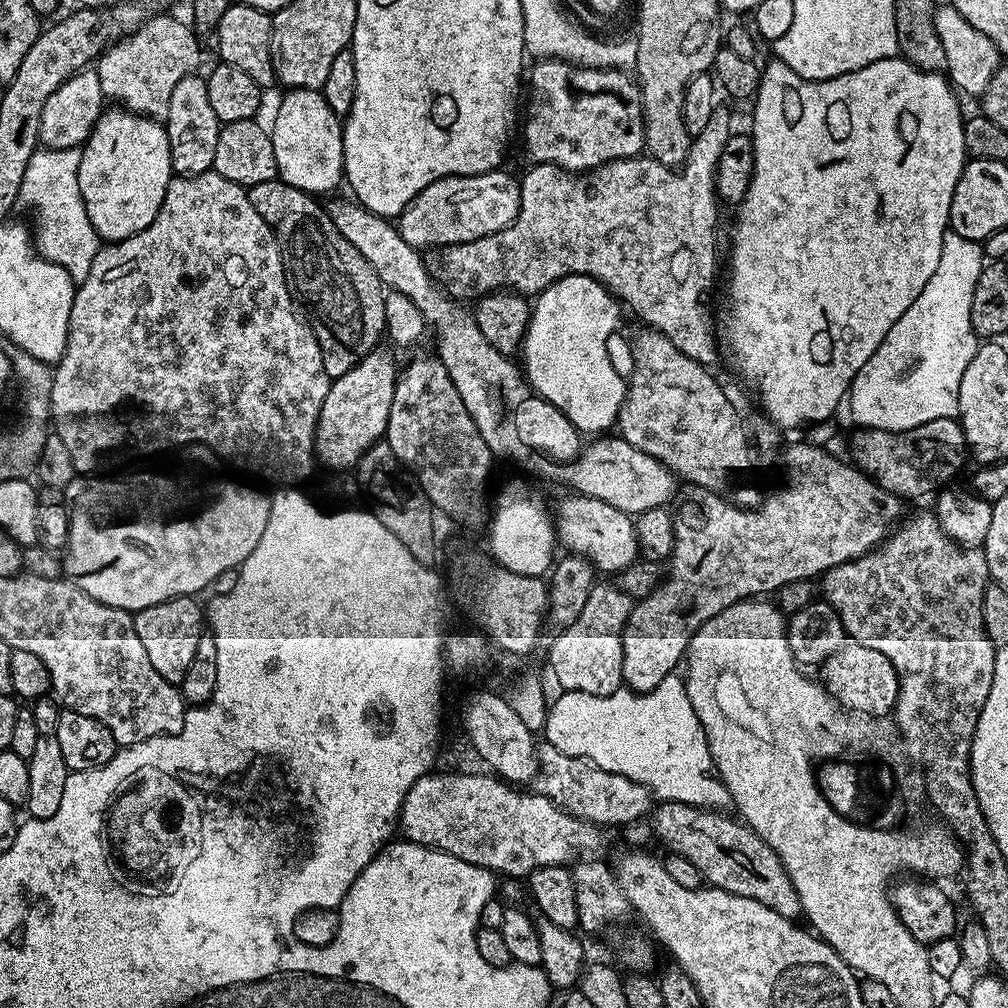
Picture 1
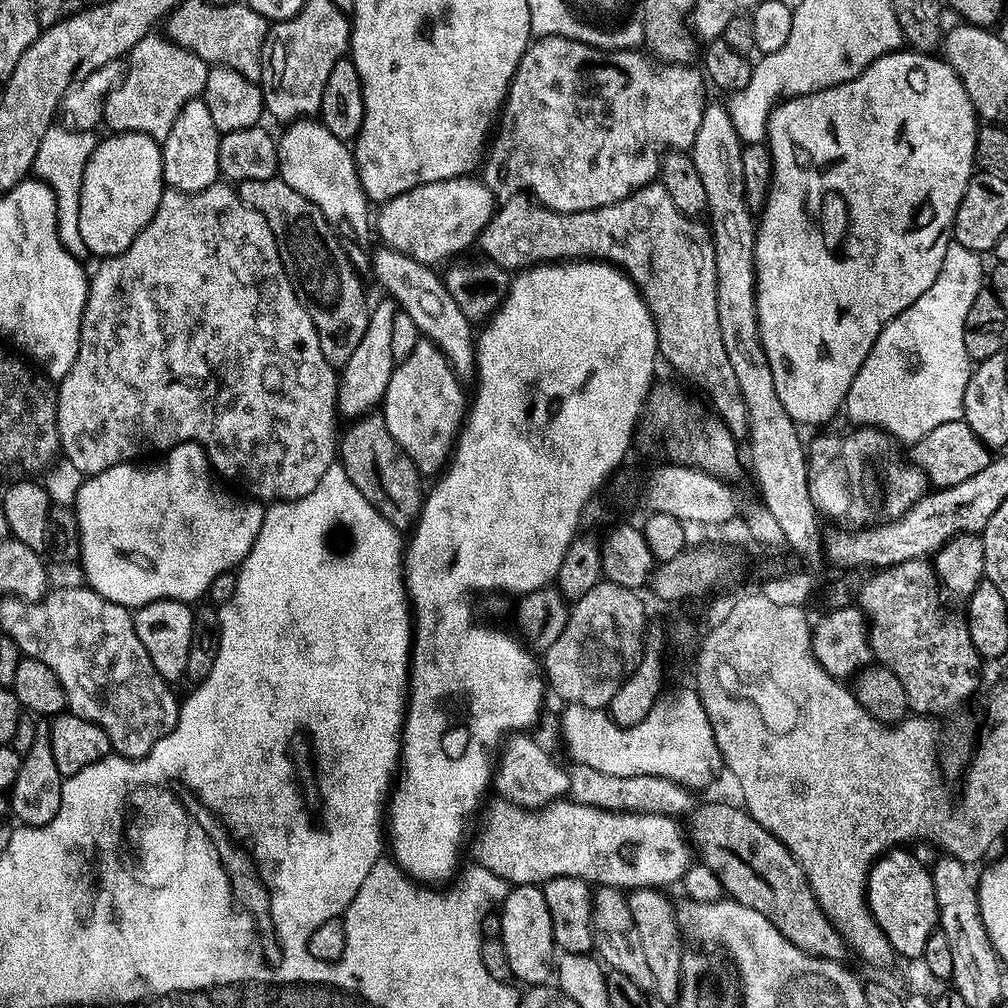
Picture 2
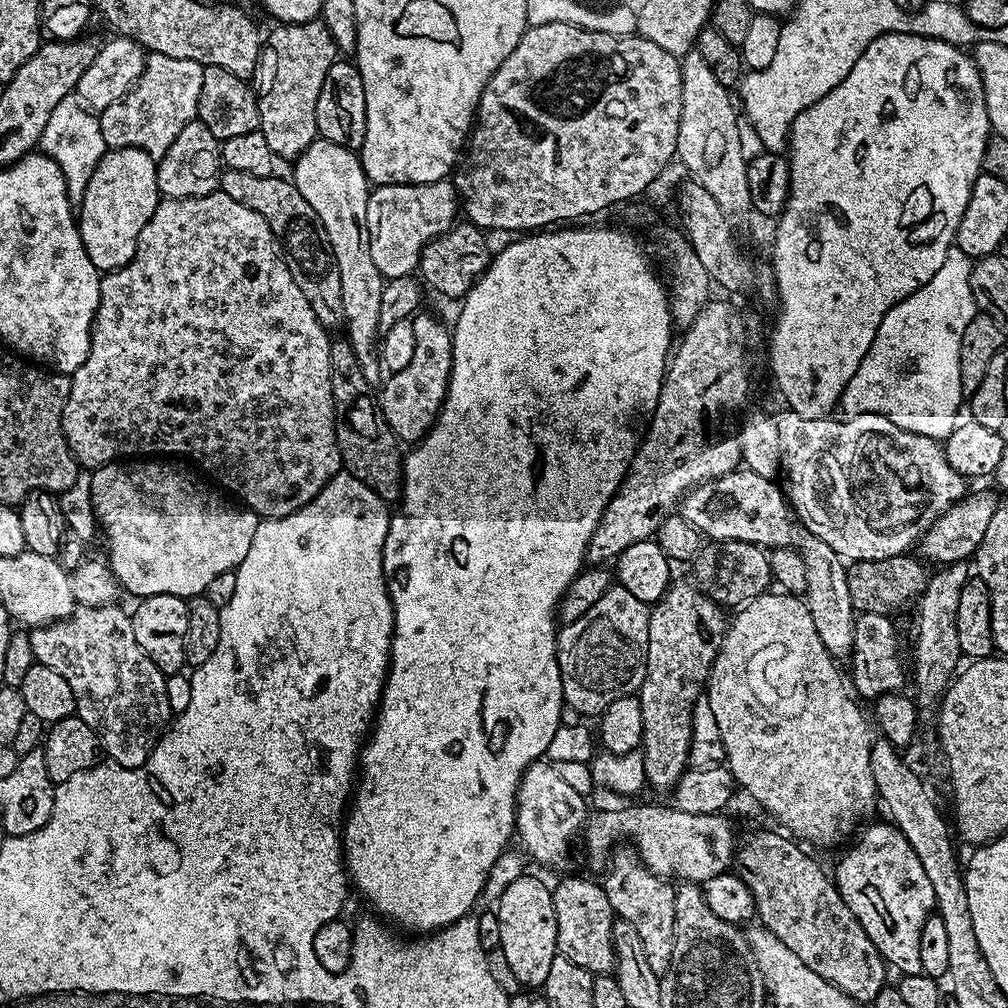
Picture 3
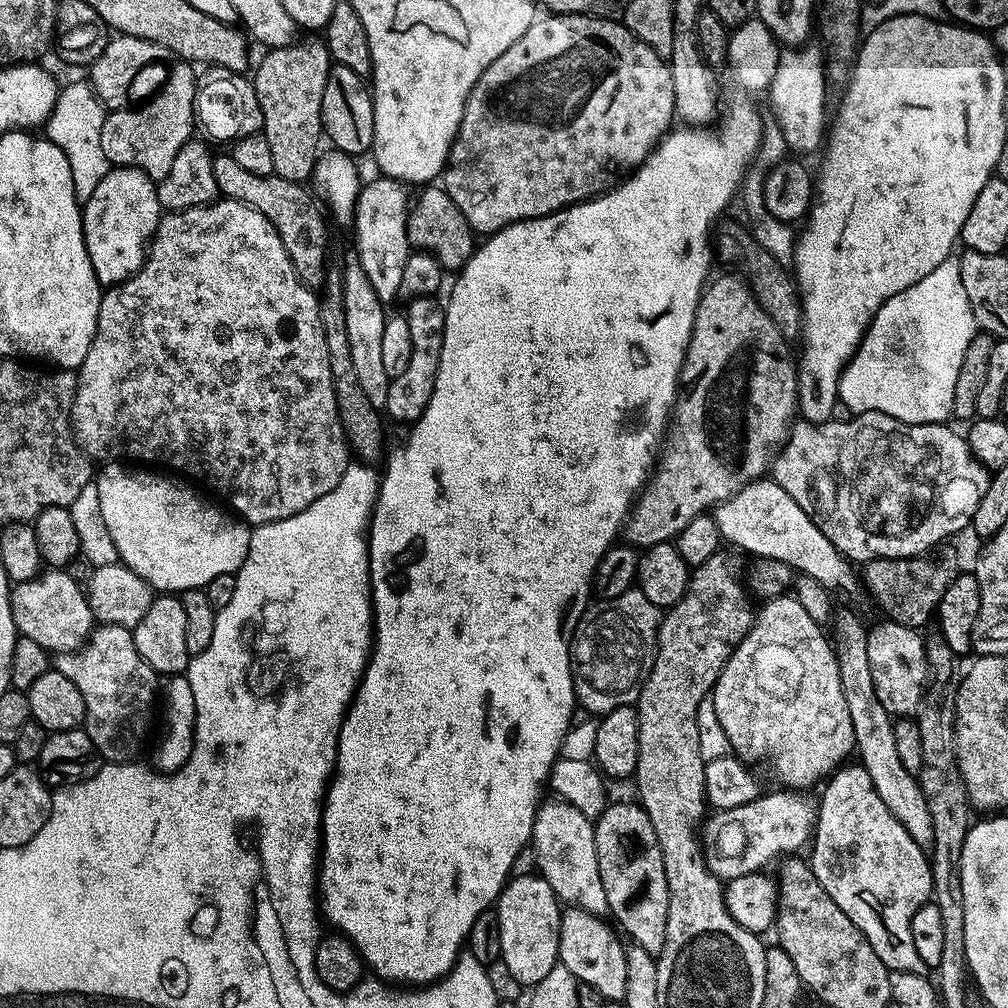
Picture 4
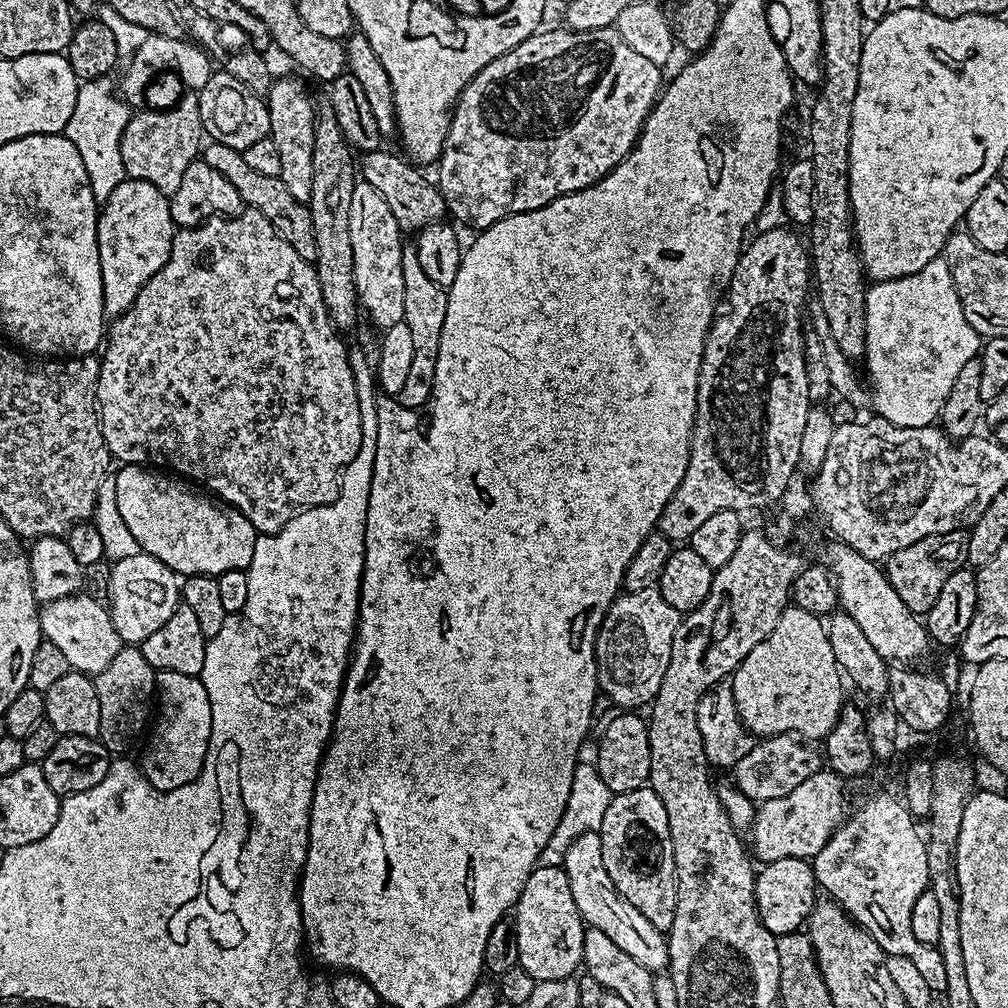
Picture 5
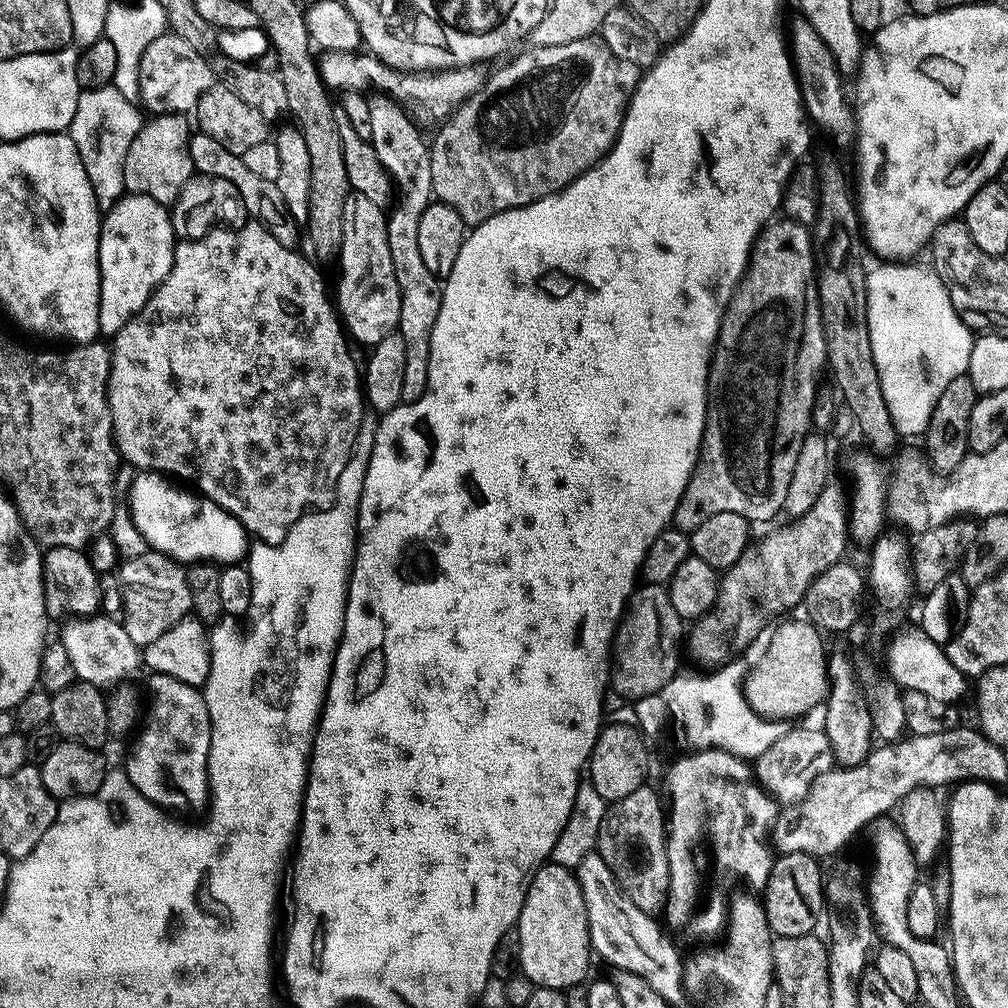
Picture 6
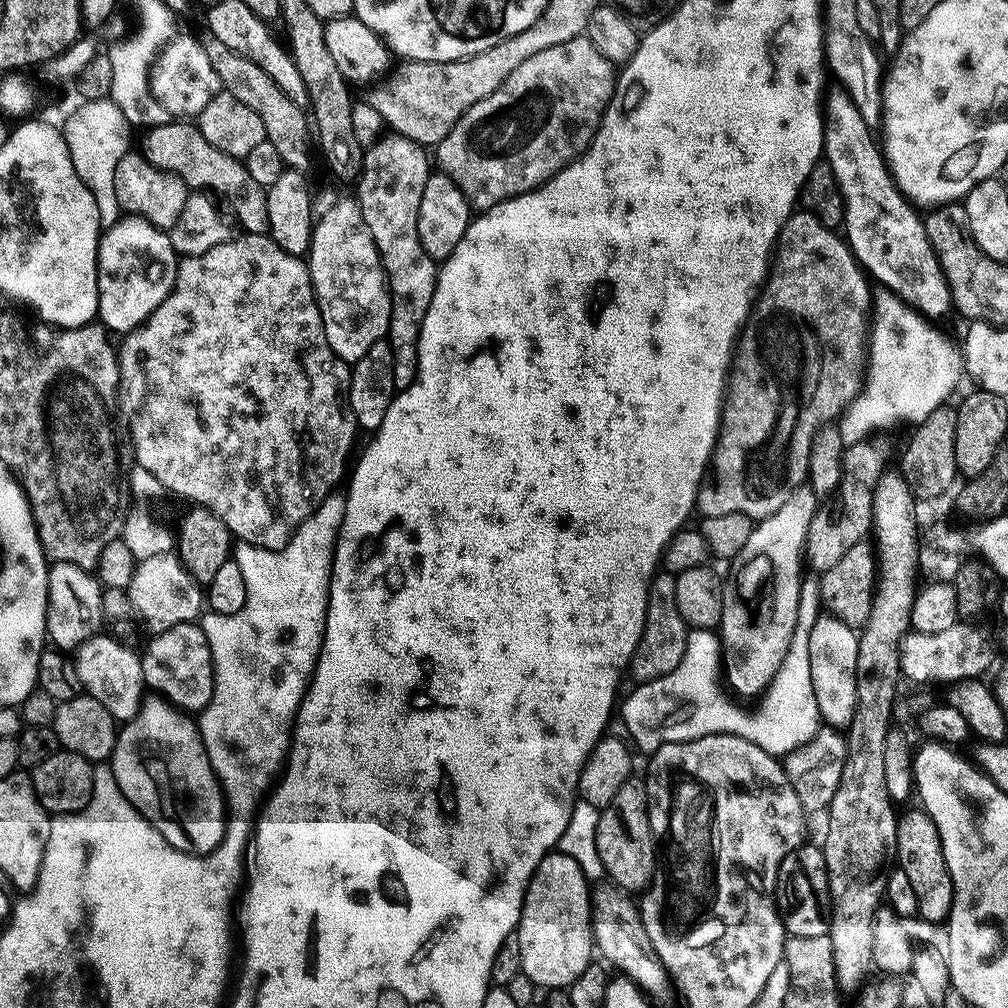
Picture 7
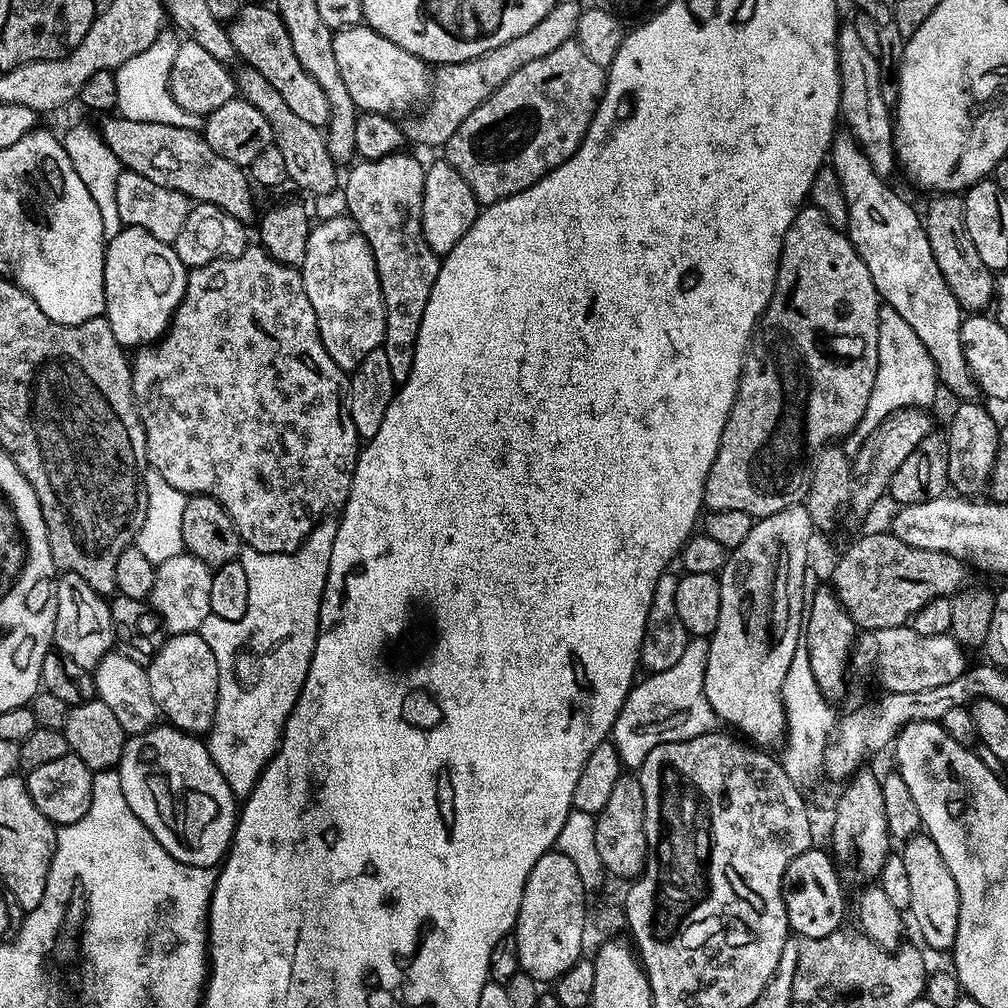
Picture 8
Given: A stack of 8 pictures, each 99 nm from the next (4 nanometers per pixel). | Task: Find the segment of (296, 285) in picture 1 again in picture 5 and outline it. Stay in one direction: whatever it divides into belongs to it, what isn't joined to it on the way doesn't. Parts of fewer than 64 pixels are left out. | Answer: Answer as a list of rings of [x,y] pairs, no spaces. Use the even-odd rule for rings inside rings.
[[[208,142],[203,145],[202,159],[206,162],[206,166],[218,170],[218,174],[222,174],[222,178],[226,178],[226,182],[230,182],[230,186],[234,186],[234,190],[238,190],[241,201],[249,209],[261,212],[286,238],[286,242],[290,242],[290,246],[294,246],[294,250],[298,250],[298,254],[302,254],[304,260],[315,261],[312,216],[308,212],[308,206],[298,202],[298,198],[294,198],[294,194],[290,194],[290,190],[286,190],[286,186],[279,176],[258,174],[258,170],[253,170],[251,166],[246,166],[243,152],[215,142]]]

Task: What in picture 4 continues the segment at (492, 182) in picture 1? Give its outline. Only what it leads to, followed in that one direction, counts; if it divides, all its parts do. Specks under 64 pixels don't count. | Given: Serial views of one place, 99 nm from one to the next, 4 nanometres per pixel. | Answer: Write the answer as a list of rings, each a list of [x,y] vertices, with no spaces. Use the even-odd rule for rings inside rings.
[[[375,178],[361,187],[356,199],[354,227],[356,226],[356,249],[354,255],[360,261],[374,294],[385,302],[400,296],[402,266],[408,261],[410,247],[407,242],[406,222],[410,207],[410,192],[398,180]]]

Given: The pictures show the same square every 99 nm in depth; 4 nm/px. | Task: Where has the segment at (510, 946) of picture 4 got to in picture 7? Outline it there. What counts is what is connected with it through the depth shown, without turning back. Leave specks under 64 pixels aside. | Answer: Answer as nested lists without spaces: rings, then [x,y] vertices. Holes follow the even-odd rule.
[[[559,850],[544,856],[524,895],[515,933],[522,946],[520,970],[540,990],[567,989],[594,960],[590,881],[578,862]]]

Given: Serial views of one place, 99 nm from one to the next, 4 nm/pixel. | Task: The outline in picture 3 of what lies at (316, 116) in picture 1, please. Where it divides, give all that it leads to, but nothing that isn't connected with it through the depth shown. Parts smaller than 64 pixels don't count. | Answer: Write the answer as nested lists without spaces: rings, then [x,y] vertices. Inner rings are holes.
[[[323,138],[312,141],[310,147],[298,156],[293,165],[293,184],[306,202],[313,206],[314,212],[322,219],[323,228],[326,230],[328,245],[338,270],[338,278],[342,282],[342,310],[344,311],[343,331],[346,333],[347,342],[353,348],[354,356],[358,360],[362,374],[372,386],[379,385],[382,380],[382,361],[378,355],[378,345],[382,340],[380,319],[378,313],[382,303],[382,290],[386,283],[384,275],[374,266],[374,258],[370,256],[370,242],[372,229],[368,220],[368,202],[370,194],[370,181],[361,165],[359,155],[350,148],[338,146]]]

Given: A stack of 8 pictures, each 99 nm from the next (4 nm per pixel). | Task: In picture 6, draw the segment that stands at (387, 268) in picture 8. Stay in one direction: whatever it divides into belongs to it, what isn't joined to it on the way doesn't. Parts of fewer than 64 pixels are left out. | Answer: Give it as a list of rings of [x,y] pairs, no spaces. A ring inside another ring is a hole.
[[[380,94],[368,96],[370,106],[370,140],[374,146],[374,154],[378,154],[378,162],[388,173],[394,192],[400,197],[392,208],[392,213],[387,213],[384,226],[386,230],[386,242],[390,246],[390,262],[394,262],[394,278],[398,278],[398,290],[400,291],[400,323],[398,335],[402,338],[402,346],[406,346],[406,366],[402,370],[402,394],[401,401],[411,402],[417,400],[426,390],[428,385],[428,359],[430,358],[430,334],[434,322],[438,318],[438,310],[442,306],[442,294],[444,289],[441,281],[434,274],[430,274],[426,262],[422,262],[422,254],[418,251],[418,222],[422,222],[422,214],[428,204],[433,203],[432,179],[430,178],[430,144],[420,131],[421,125],[416,123],[396,103],[395,100]]]

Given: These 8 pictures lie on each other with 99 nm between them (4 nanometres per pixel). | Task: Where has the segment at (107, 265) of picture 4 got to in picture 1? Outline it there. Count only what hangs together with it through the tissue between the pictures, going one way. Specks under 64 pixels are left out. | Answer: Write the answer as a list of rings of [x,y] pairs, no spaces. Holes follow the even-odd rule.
[[[127,110],[119,111],[105,111],[100,121],[92,127],[91,134],[82,145],[78,166],[78,186],[82,202],[86,206],[86,214],[104,242],[125,240],[146,230],[146,226],[154,222],[168,185],[174,179],[167,127],[159,119],[138,116]]]

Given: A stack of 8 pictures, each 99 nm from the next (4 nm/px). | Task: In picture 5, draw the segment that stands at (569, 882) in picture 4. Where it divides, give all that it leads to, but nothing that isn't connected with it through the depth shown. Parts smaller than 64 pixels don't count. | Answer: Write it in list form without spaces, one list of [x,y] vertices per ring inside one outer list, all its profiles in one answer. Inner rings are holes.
[[[599,831],[582,834],[566,850],[563,870],[566,878],[570,878],[570,894],[574,894],[574,906],[578,906],[580,917],[588,928],[597,928],[614,942],[614,946],[624,950],[634,962],[643,968],[650,969],[654,974],[660,974],[668,966],[668,941],[665,933],[660,932],[630,902],[623,900],[610,882],[610,874],[606,874],[606,866],[602,862],[602,842]]]

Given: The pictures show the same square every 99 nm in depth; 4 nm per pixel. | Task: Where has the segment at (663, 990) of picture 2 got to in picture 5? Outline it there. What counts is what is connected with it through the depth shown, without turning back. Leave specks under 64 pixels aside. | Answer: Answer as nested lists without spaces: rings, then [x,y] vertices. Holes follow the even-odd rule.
[[[650,786],[613,795],[599,829],[602,862],[620,897],[667,934],[676,909],[676,867],[666,806]]]

